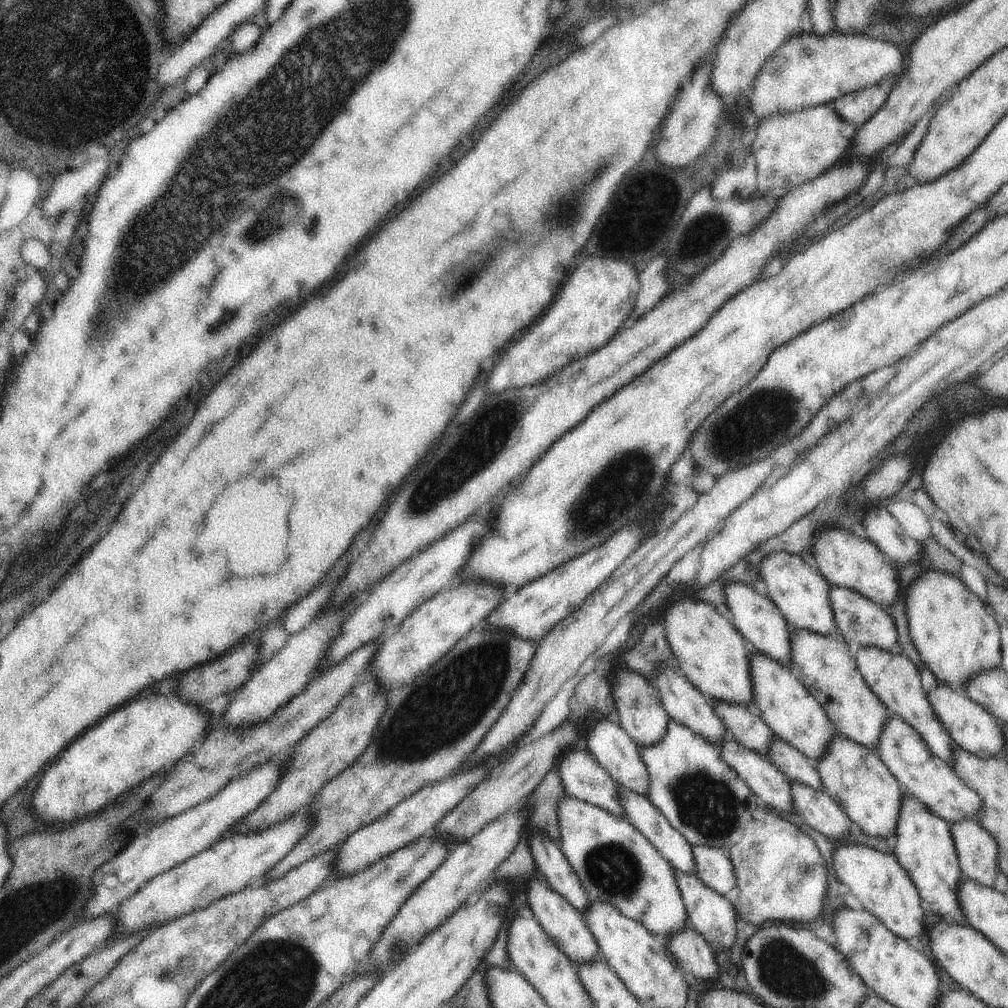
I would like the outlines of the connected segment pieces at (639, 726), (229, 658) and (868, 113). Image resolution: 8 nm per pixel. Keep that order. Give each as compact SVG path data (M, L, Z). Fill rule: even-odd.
M621 660L618 664L612 664L612 672L604 674L607 682L610 682L610 694L614 707L619 716L619 725L628 732L630 738L642 746L654 746L664 740L670 717L662 706L662 692L658 690L654 682L648 682L636 670L630 670Z
M248 642L244 648L230 652L214 662L186 672L180 680L180 694L196 704L210 702L224 692L234 692L250 676L250 666L258 658L258 644Z
M892 74L884 76L878 84L843 94L834 100L832 107L844 122L860 127L884 106L890 96L893 81Z

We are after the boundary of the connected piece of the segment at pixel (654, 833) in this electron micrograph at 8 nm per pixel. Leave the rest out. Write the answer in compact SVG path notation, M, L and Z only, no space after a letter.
M616 782L616 790L618 790L618 800L622 802L624 806L624 817L636 830L640 831L640 834L644 838L650 840L650 844L670 862L674 870L678 872L684 872L684 874L696 873L696 862L694 862L694 852L692 852L692 845L688 842L687 838L684 838L680 832L676 832L665 816L662 816L662 812L655 806L652 806L650 800L646 800L644 796L640 796L638 792L634 790L628 790L624 788L622 784Z

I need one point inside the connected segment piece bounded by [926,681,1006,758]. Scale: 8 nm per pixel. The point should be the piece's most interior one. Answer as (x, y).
(969, 725)

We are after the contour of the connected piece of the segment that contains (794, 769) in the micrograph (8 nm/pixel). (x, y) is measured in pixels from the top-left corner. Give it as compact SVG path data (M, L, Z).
M774 736L763 759L774 764L776 770L785 774L790 780L808 784L810 788L816 788L816 790L824 790L824 784L816 770L816 762L778 736Z

